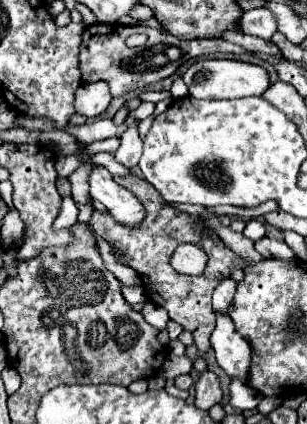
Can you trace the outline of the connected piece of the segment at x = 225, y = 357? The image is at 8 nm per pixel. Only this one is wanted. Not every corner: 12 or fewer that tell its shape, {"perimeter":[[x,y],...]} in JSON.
{"perimeter":[[217,314],[211,346],[217,364],[249,380],[251,346],[233,320]]}

